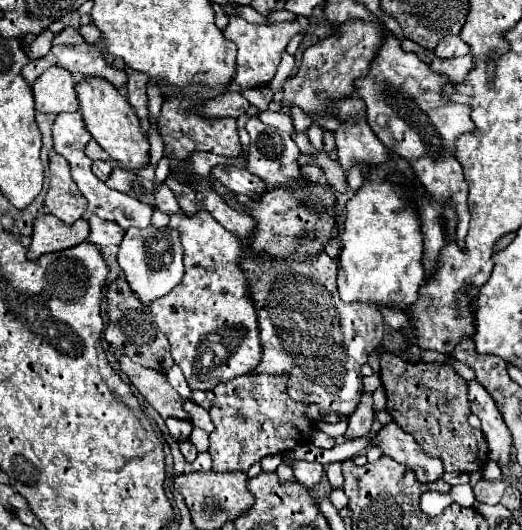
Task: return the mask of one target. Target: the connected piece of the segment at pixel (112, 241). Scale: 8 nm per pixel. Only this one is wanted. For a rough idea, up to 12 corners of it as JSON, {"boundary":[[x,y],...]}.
{"boundary":[[89,217],[89,241],[119,245],[123,229],[107,219]]}

